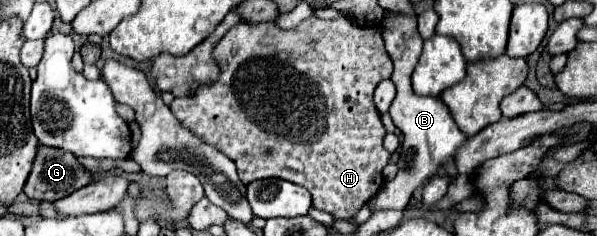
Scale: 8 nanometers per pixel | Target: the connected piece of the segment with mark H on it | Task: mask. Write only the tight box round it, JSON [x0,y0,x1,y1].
[171,16,393,220]

